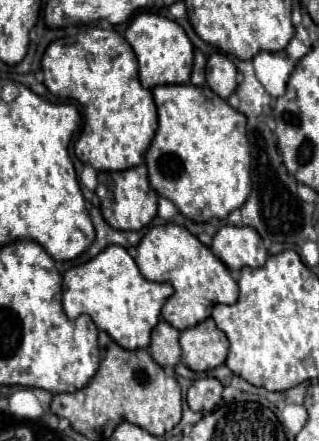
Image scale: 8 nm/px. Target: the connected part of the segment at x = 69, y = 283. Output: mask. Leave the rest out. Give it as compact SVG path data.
M121 246L105 248L99 256L67 270L63 276L63 308L67 316L71 320L81 314L91 316L95 326L105 330L125 350L145 350L149 346L151 330L157 326L161 308L171 294L171 284L145 280L135 260Z

